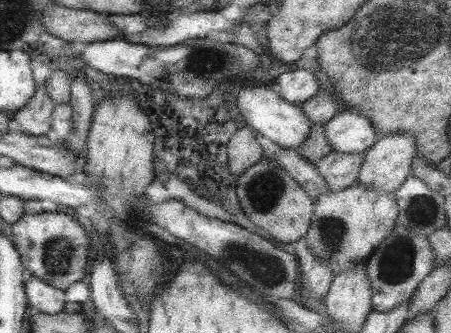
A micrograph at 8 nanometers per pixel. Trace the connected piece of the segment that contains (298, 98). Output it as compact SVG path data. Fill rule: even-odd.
M303 63L298 64L295 70L281 73L276 79L279 97L289 104L300 105L314 97L319 89L317 77L306 69Z

